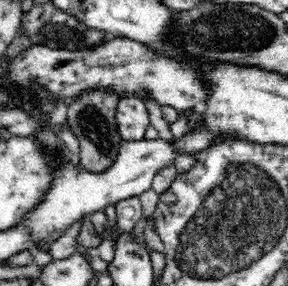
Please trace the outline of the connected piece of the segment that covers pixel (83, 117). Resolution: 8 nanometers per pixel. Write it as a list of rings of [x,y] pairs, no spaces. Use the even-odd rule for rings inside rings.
[[[84,90],[67,109],[68,129],[80,142],[80,163],[90,173],[105,173],[116,161],[124,139],[115,122],[118,94],[110,90]]]

